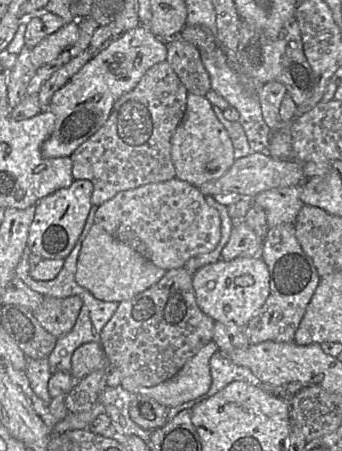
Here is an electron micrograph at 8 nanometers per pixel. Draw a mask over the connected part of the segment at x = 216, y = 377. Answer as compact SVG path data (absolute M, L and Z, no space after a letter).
M217 351L212 355L209 365L212 383L208 392L196 399L170 408L168 412L169 420L184 409L192 410L194 406L215 395L225 386L234 381L244 381L250 384L258 384L257 378L249 368L234 364L220 351Z

